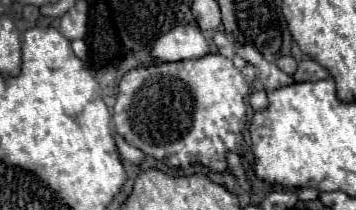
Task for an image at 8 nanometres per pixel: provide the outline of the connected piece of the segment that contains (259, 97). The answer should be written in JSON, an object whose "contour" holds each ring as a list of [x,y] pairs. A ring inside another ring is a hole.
{"contour":[[[255,91],[249,96],[249,103],[255,111],[263,110],[268,105],[267,94],[265,91]]]}

